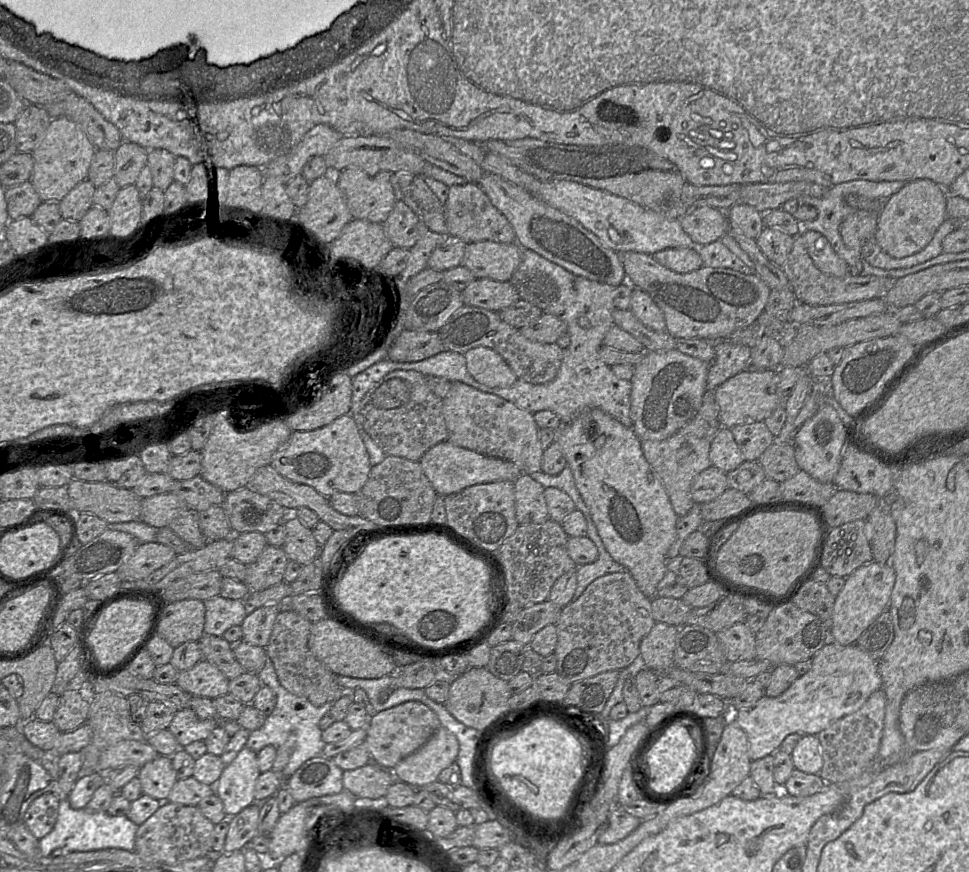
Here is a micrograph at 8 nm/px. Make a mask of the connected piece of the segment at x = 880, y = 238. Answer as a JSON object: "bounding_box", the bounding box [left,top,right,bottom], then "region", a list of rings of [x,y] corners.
{"bounding_box":[875,179,948,259],"region":[[[927,179],[914,180],[883,203],[875,239],[889,256],[899,259],[923,250],[947,217],[948,192],[942,186]]]}

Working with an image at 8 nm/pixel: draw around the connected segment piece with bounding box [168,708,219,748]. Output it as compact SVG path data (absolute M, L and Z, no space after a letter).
M187 708L176 711L168 730L176 738L179 748L184 748L194 741L204 741L218 725L218 720L201 719Z

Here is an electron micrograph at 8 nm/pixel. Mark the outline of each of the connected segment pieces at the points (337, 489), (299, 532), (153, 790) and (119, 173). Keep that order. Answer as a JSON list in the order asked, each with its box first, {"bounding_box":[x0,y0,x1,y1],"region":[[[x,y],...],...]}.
[{"bounding_box":[270,413,372,498],"region":[[[350,413],[316,430],[294,431],[289,440],[272,456],[270,465],[283,477],[311,486],[327,498],[341,492],[358,493],[372,468],[360,436],[358,421]]]},{"bounding_box":[283,514,321,566],"region":[[[294,514],[283,522],[286,529],[286,541],[283,550],[289,561],[306,566],[319,556],[321,547],[313,536],[312,529],[302,523]]]},{"bounding_box":[138,755,178,801],"region":[[[159,755],[144,764],[138,772],[142,793],[160,801],[167,801],[168,795],[178,780],[171,758]]]},{"bounding_box":[113,141,147,188],"region":[[[123,141],[113,152],[114,168],[113,179],[118,188],[134,185],[141,169],[146,165],[147,150]]]}]

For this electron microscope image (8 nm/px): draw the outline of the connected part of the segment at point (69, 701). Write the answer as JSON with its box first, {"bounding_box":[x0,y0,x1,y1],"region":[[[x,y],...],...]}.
{"bounding_box":[52,691,90,732],"region":[[[67,691],[59,697],[52,722],[62,732],[73,731],[88,722],[90,699],[85,691]]]}

